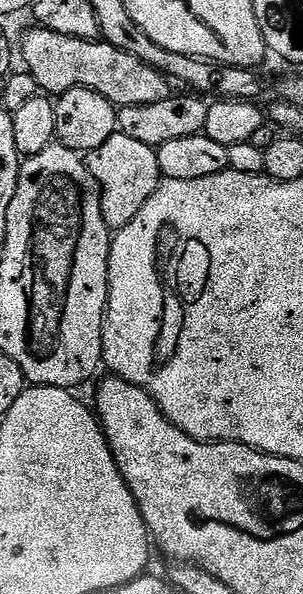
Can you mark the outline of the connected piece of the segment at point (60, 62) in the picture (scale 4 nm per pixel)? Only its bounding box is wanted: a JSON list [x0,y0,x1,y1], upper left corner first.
[21,26,171,109]

